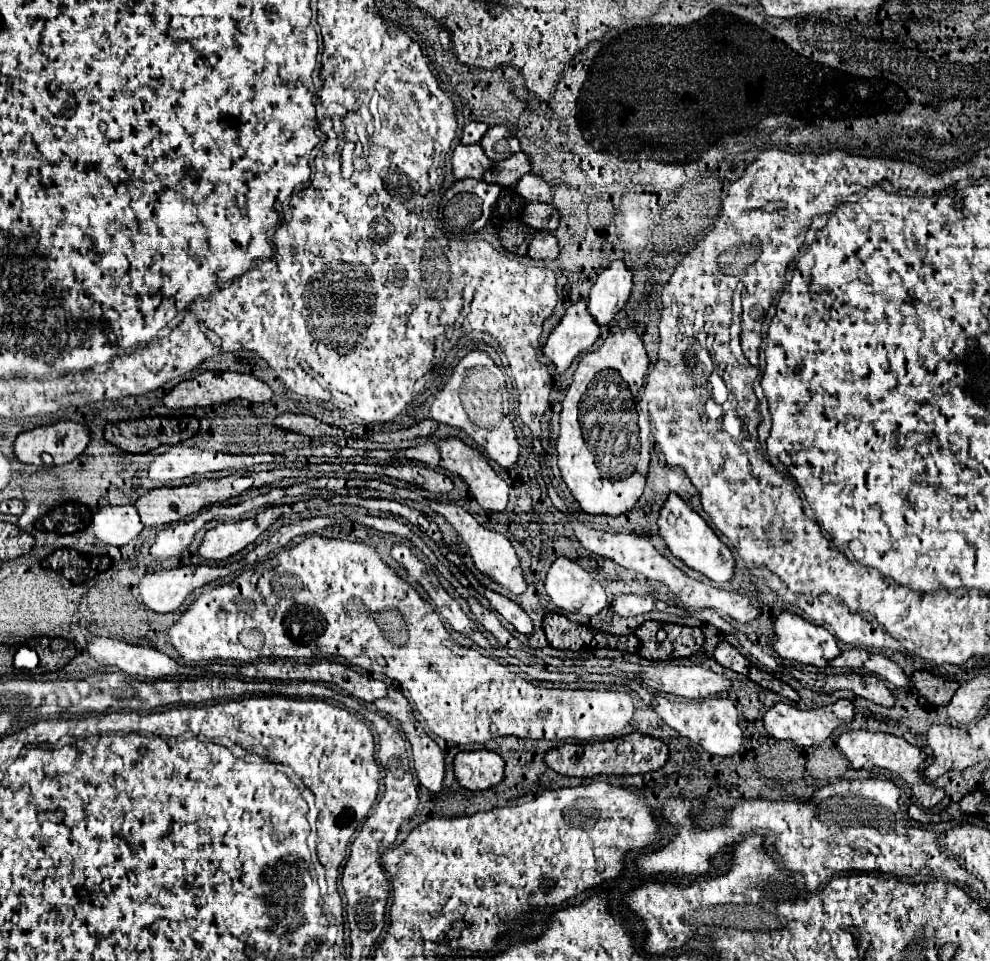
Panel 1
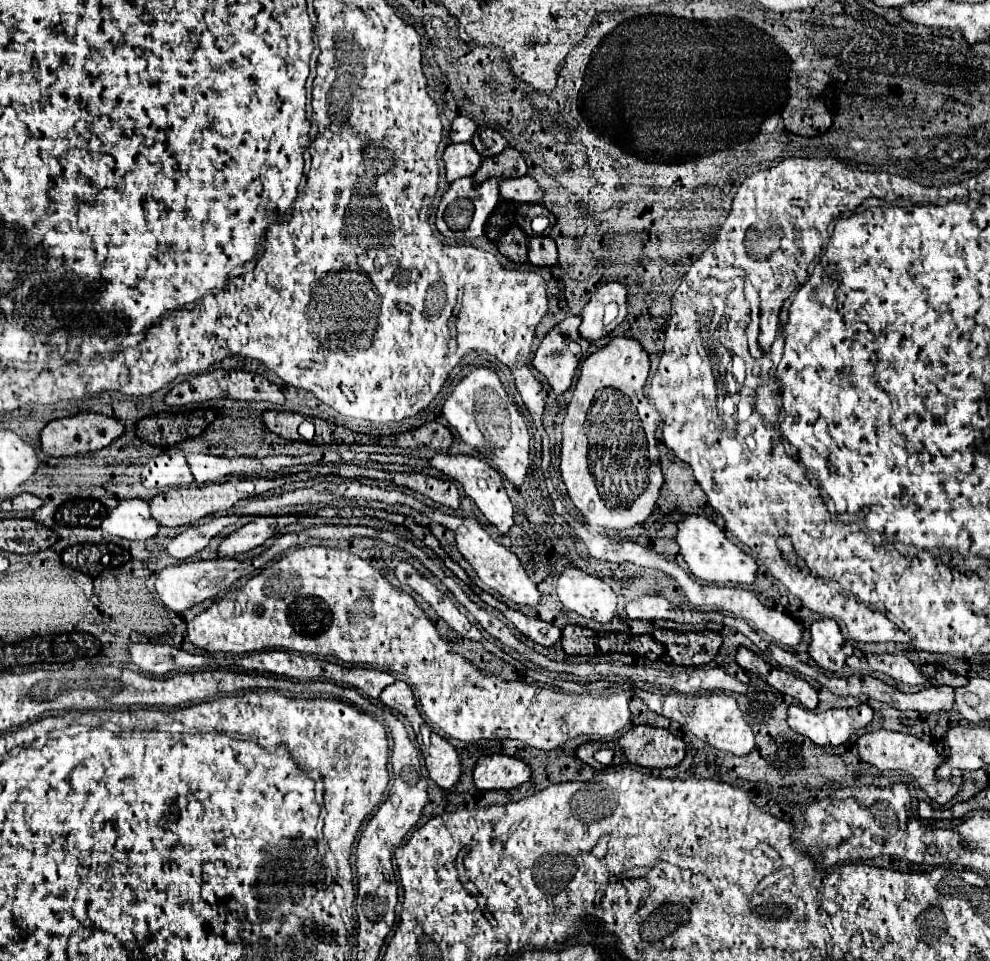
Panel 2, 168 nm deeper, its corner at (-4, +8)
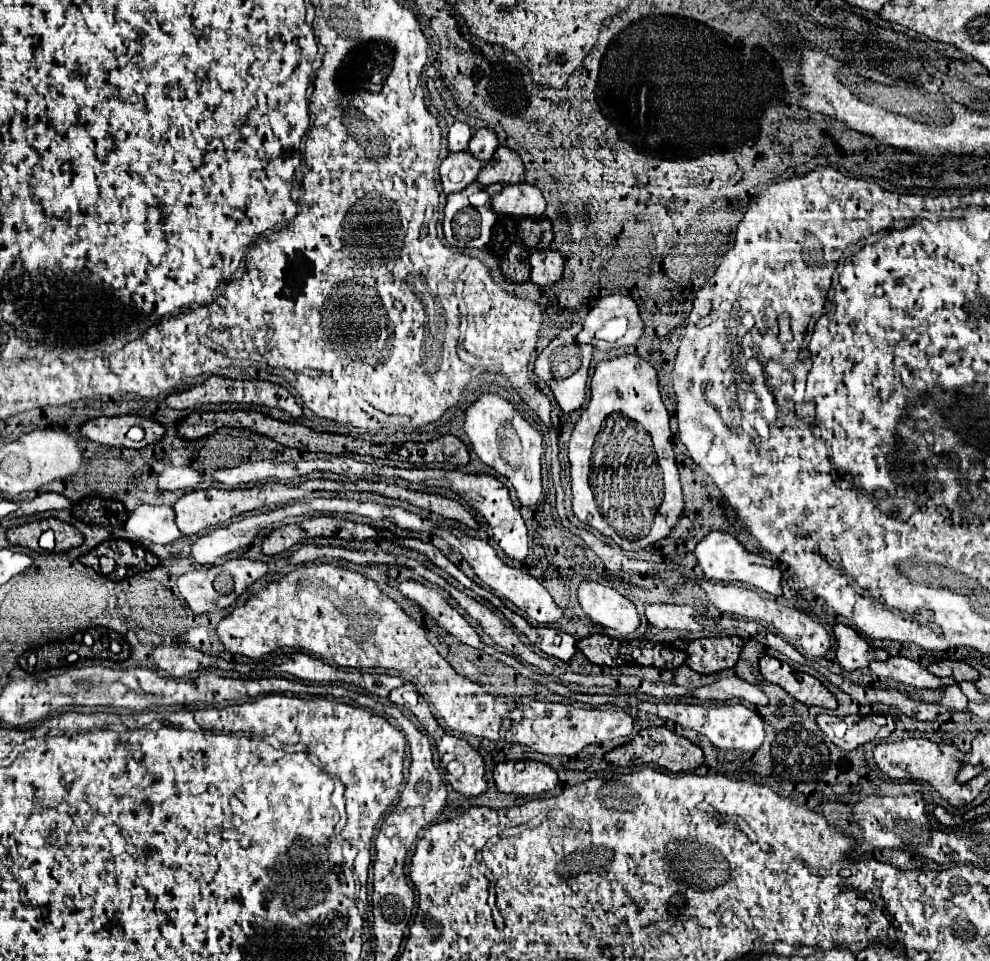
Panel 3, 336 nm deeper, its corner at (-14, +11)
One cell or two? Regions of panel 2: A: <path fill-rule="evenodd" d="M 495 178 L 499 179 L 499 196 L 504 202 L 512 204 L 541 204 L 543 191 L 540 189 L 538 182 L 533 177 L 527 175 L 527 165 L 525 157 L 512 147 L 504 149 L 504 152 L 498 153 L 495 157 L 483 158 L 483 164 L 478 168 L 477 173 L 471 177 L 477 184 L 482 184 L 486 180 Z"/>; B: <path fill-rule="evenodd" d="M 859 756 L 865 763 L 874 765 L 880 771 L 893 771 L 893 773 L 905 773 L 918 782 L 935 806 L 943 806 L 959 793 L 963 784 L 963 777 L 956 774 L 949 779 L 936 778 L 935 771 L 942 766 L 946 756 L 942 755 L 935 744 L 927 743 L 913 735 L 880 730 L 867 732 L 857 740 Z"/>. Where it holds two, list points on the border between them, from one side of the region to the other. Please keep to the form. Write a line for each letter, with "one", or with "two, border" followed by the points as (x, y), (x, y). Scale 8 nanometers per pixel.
A: two, border (526, 174), (509, 176), (499, 180)
B: one

